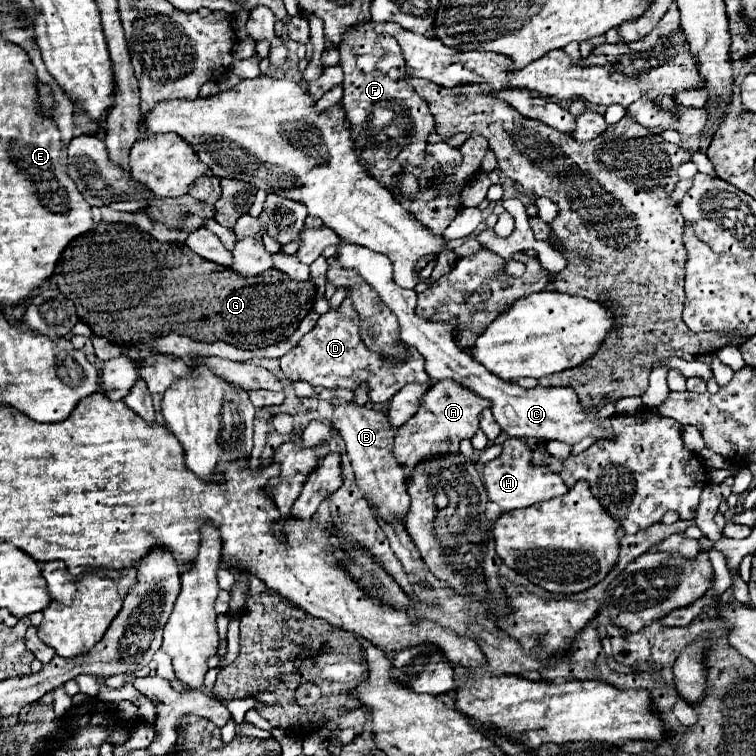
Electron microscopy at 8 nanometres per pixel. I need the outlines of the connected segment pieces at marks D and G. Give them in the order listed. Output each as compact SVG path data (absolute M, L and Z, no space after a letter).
M346 297L338 309L330 309L328 313L320 315L314 329L308 331L294 349L290 349L286 355L280 357L282 373L290 381L302 379L314 387L322 385L326 389L342 387L356 391L362 383L366 383L368 397L372 403L390 401L390 397L406 383L420 383L420 385L434 383L434 379L430 379L424 371L424 357L418 353L418 349L400 343L400 347L404 349L404 359L394 361L394 357L386 357L374 353L372 349L366 349L366 345L362 345L358 327L360 327L360 317L352 307L350 297Z
M100 223L92 229L92 233L76 237L64 249L48 283L56 285L70 301L74 301L80 321L84 321L94 335L106 337L110 343L120 347L148 343L150 339L170 331L204 343L226 341L240 349L276 345L292 335L304 315L312 311L316 291L312 281L298 283L278 269L268 269L254 277L232 273L228 267L198 257L186 249L186 245L160 243L150 233L126 223Z

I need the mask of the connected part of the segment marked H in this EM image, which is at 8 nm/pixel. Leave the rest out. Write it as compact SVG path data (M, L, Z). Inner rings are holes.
M508 437L502 443L500 457L496 457L494 461L490 461L484 467L482 479L484 479L484 485L486 485L488 499L492 503L500 505L504 511L530 507L534 503L564 495L568 491L568 487L564 485L564 481L560 479L558 473L552 473L548 467L538 467L538 465L532 463L532 453L530 453L530 447L528 447L526 441L512 439L512 437Z

